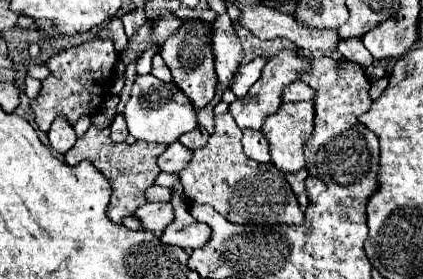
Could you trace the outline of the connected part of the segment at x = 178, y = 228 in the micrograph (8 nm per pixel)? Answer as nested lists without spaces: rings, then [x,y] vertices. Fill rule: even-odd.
[[[173,191],[171,203],[175,209],[175,221],[163,231],[161,241],[181,249],[197,249],[207,245],[211,239],[211,227],[207,223],[199,223],[187,211],[187,207],[181,203],[181,191]]]

